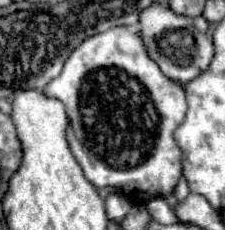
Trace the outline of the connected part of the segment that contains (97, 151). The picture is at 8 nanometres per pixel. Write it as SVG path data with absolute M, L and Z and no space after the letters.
M118 26L86 38L66 60L62 74L54 78L42 92L66 106L70 120L68 144L74 158L82 166L84 176L96 188L112 186L126 196L136 196L144 202L150 196L164 200L172 196L182 176L182 152L174 140L174 130L186 116L184 88L162 76L160 68L146 54L146 48L134 28Z

